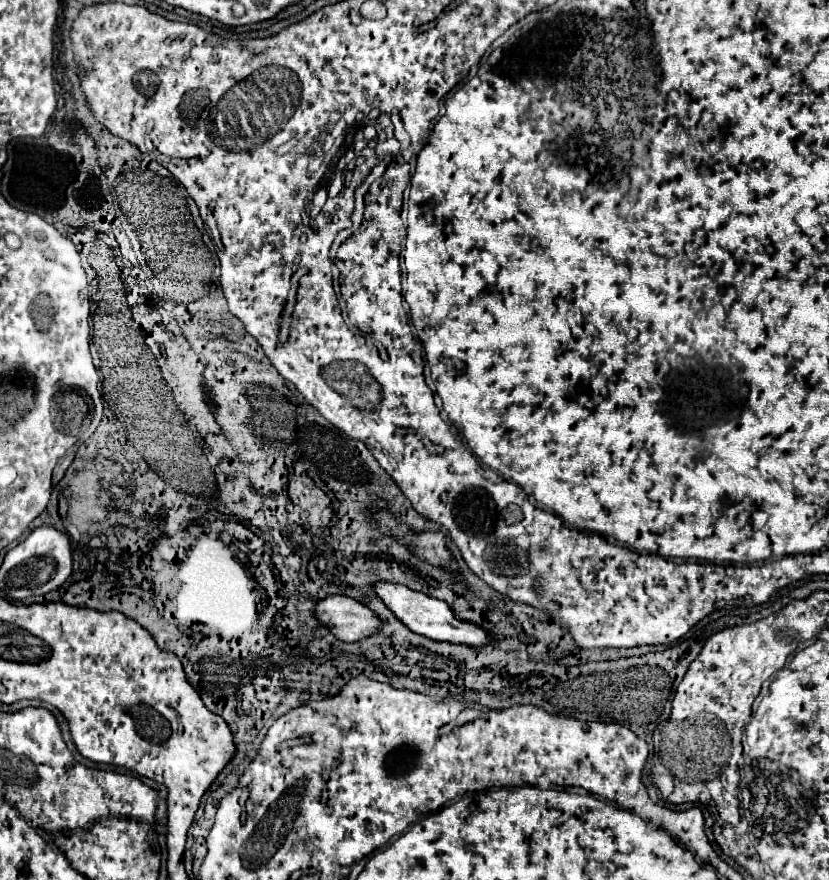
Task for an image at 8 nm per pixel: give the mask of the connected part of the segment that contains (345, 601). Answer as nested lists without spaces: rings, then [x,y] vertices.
[[[328,596],[316,604],[316,618],[342,642],[360,642],[382,628],[382,618],[348,596]]]

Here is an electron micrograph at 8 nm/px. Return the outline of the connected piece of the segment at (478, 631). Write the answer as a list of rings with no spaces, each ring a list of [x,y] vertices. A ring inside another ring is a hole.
[[[386,582],[376,584],[376,592],[382,598],[382,602],[398,616],[398,620],[402,620],[416,634],[422,634],[432,640],[444,640],[450,644],[464,644],[470,648],[484,648],[494,642],[494,636],[488,630],[484,630],[482,626],[478,626],[474,622],[460,620],[452,612],[452,608],[442,600],[430,598],[430,596],[416,592],[416,590],[410,590],[408,586],[402,586],[402,584],[386,584]]]

